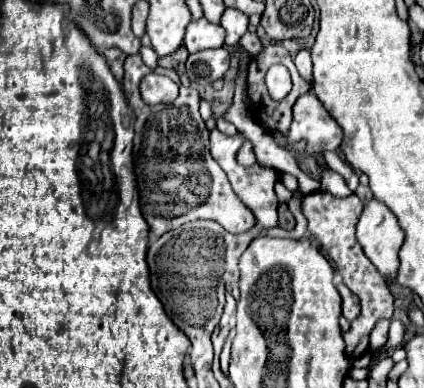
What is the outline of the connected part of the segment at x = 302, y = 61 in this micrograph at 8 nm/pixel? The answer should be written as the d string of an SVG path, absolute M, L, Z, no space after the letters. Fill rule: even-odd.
M302 49L301 53L295 57L295 66L304 79L307 79L309 83L312 80L312 60L310 51L307 49Z

